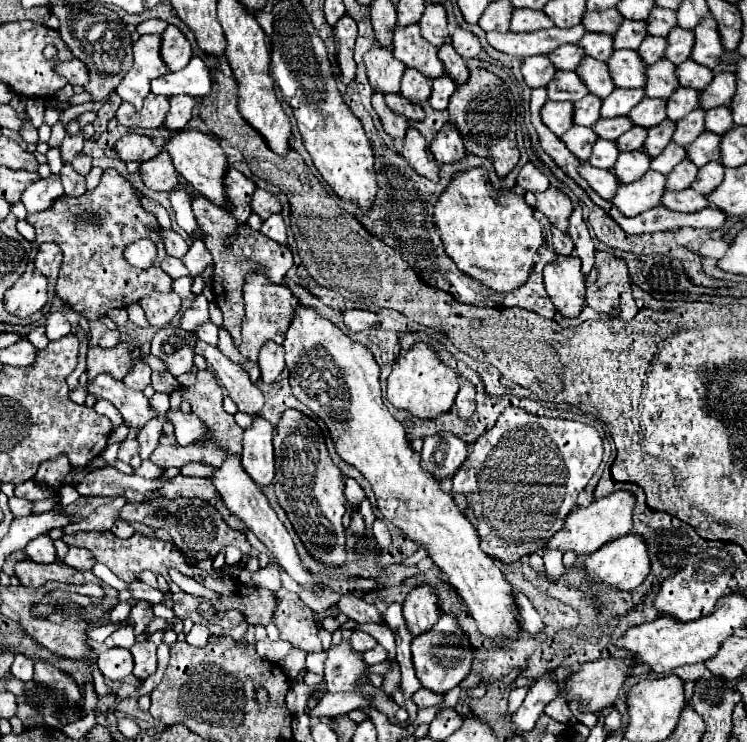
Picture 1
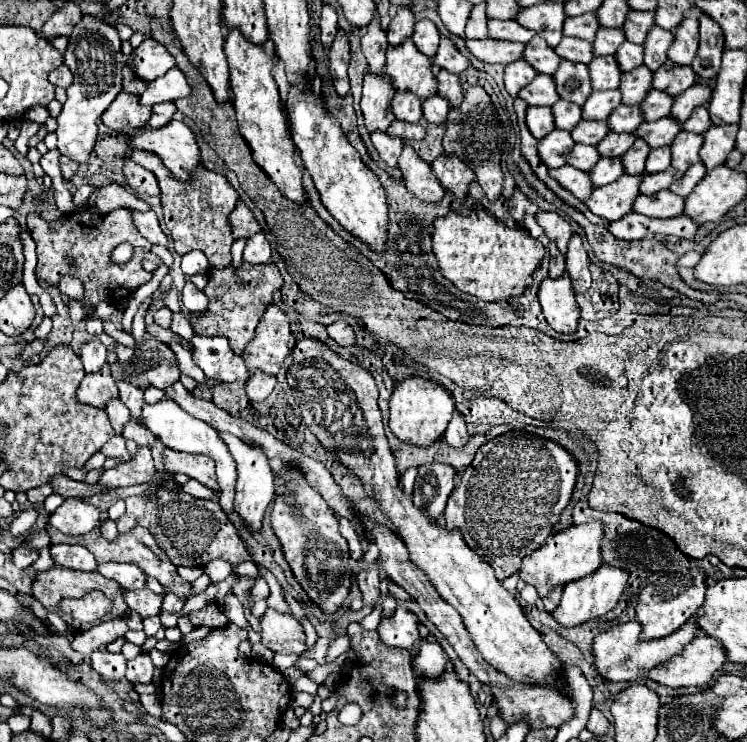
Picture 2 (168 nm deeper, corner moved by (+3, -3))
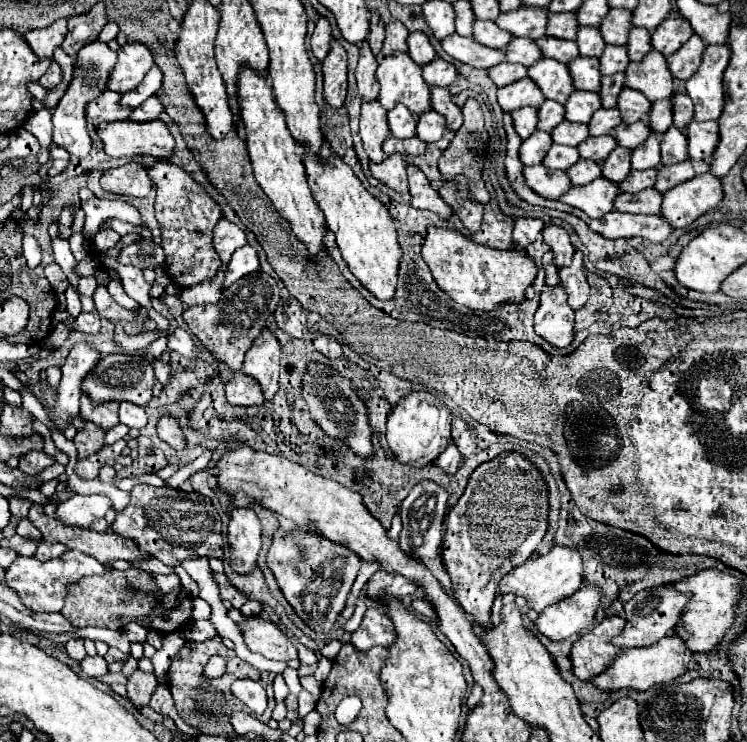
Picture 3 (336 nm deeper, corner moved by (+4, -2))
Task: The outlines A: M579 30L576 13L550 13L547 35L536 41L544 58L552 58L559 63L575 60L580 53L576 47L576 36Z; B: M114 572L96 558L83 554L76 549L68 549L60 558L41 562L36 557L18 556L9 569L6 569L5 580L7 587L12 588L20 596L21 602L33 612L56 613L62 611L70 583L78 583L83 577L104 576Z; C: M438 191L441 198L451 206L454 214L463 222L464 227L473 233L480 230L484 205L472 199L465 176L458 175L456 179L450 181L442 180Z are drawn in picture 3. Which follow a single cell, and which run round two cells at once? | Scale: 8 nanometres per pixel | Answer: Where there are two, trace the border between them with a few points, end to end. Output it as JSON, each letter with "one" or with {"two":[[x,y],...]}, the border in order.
{"A":{"two":[[546,37],[552,35],[575,41]]},"B":"one","C":"one"}

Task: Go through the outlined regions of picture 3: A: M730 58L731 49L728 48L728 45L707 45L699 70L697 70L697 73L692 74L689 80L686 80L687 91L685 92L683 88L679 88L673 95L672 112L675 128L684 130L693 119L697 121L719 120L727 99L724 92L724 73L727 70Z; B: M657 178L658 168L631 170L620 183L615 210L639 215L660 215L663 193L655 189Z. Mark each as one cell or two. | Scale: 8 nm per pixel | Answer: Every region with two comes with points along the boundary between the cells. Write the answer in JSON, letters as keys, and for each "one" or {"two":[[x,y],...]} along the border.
{"A":{"two":[[686,91],[693,105],[694,118]]},"B":{"two":[[654,187],[646,187],[635,193],[620,192]]}}

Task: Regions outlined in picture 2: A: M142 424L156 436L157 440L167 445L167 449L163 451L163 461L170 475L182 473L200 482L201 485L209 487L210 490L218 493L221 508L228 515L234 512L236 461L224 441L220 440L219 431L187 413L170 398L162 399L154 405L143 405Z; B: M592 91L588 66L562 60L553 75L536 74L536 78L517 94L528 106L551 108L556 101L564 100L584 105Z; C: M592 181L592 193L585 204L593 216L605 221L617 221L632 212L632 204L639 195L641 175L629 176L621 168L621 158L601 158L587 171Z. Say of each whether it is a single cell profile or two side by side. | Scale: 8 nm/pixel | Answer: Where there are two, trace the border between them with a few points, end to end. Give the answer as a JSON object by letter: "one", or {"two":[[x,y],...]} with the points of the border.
{"A":{"two":[[167,448],[186,453],[208,455],[214,461],[214,472],[220,489],[218,492]]},"B":{"two":[[551,75],[556,94],[560,99]]},"C":{"two":[[625,174],[607,184],[593,186]]}}

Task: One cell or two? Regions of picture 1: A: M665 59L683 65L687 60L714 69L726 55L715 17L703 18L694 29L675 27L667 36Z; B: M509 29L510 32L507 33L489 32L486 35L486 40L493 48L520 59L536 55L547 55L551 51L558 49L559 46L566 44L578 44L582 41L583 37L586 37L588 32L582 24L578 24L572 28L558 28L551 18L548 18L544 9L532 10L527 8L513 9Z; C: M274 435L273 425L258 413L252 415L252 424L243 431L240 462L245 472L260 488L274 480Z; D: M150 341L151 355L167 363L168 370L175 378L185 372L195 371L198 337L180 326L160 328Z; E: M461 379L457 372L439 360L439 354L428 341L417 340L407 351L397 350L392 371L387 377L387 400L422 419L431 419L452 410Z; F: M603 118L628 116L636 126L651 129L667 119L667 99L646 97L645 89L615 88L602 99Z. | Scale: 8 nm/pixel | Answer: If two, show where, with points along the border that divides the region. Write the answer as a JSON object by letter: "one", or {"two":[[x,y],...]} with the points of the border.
{"A":{"two":[[692,29],[694,46],[690,53],[690,59]]},"B":{"two":[[554,26],[534,31],[510,32]]},"C":"one","D":"one","E":"one","F":{"two":[[645,96],[636,106],[628,115]]}}

